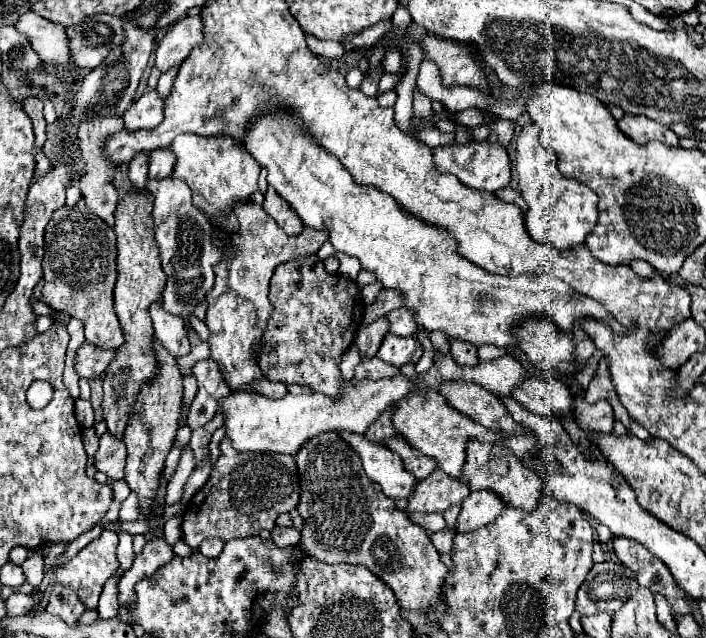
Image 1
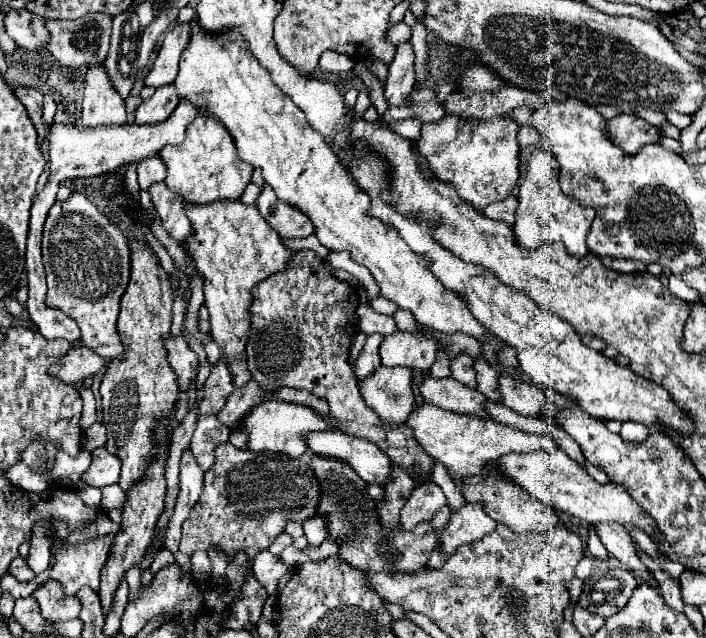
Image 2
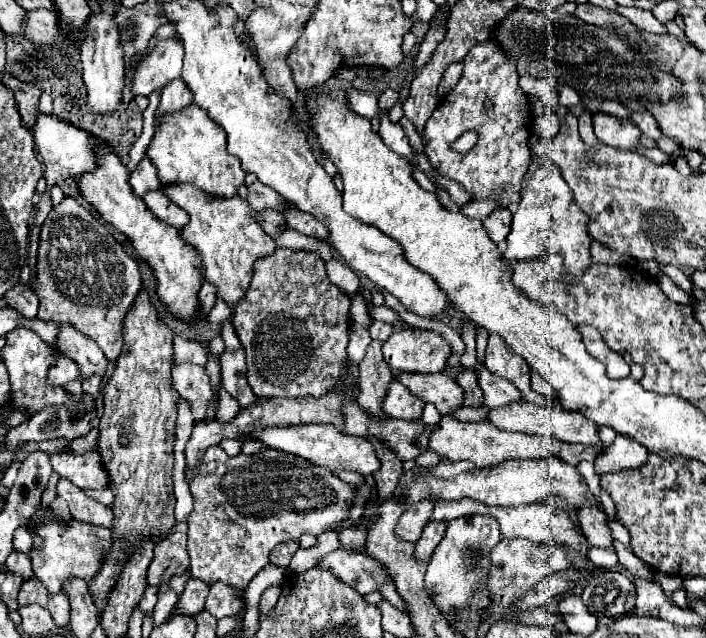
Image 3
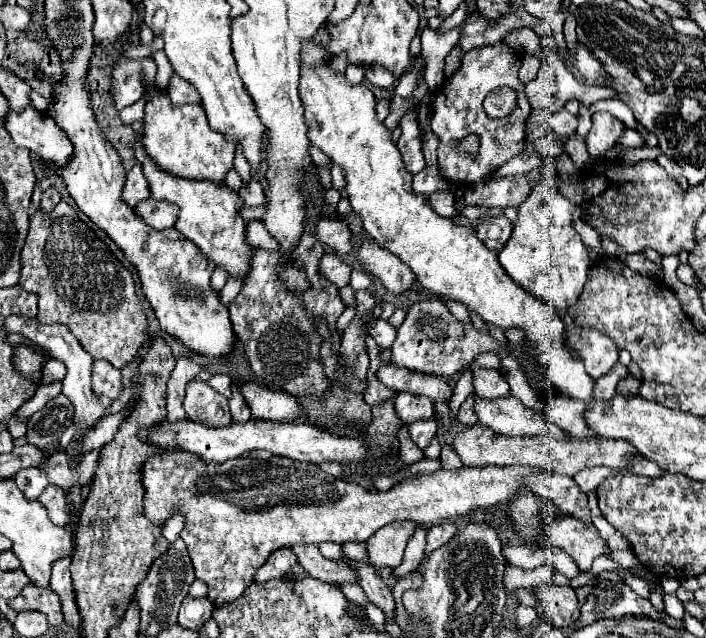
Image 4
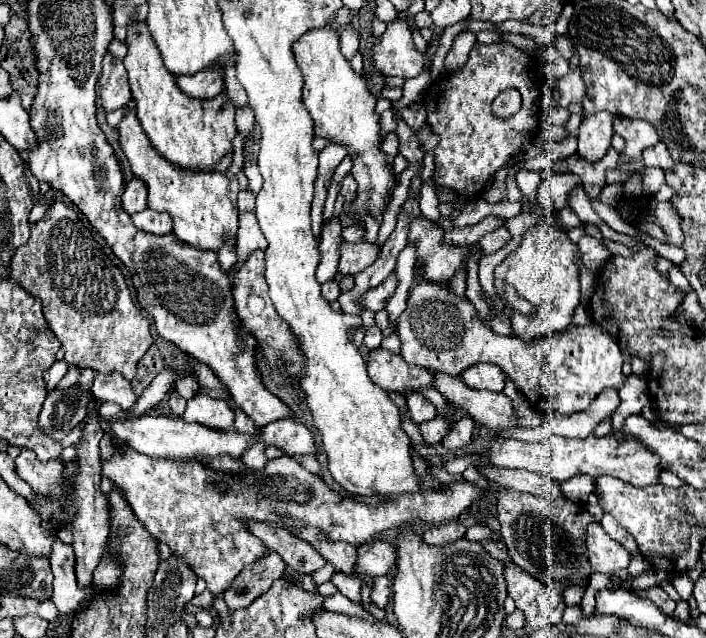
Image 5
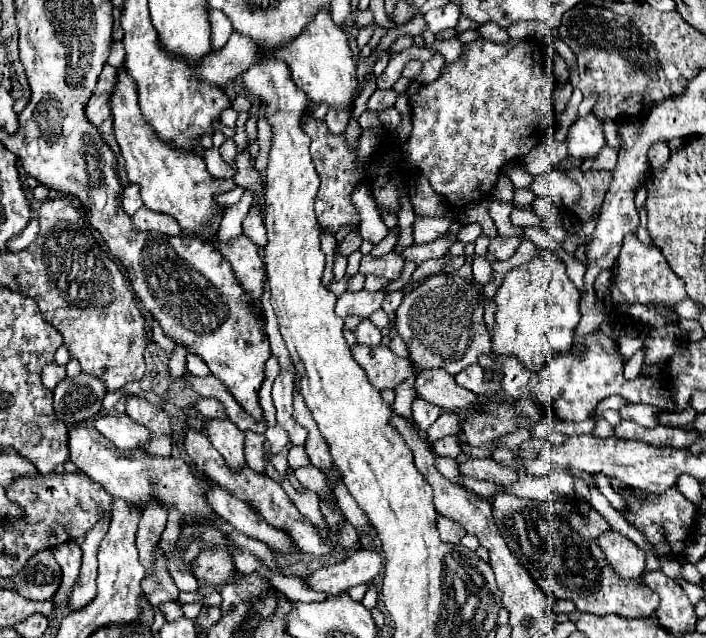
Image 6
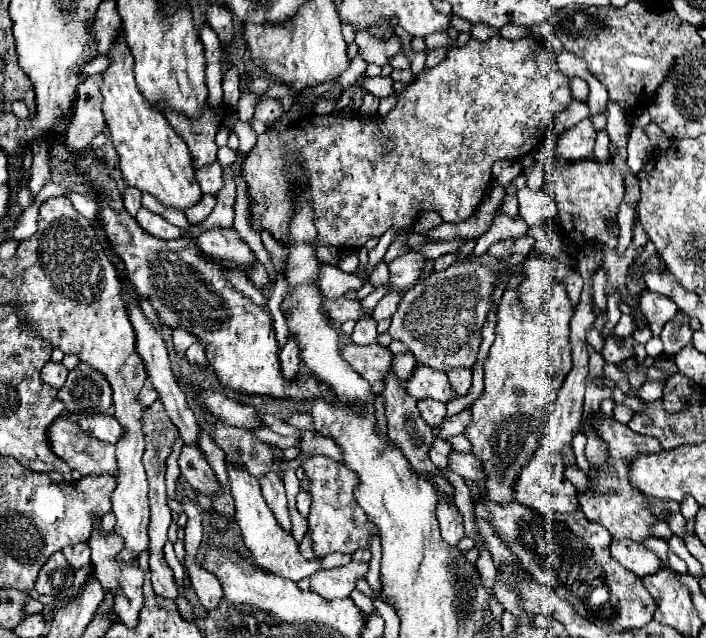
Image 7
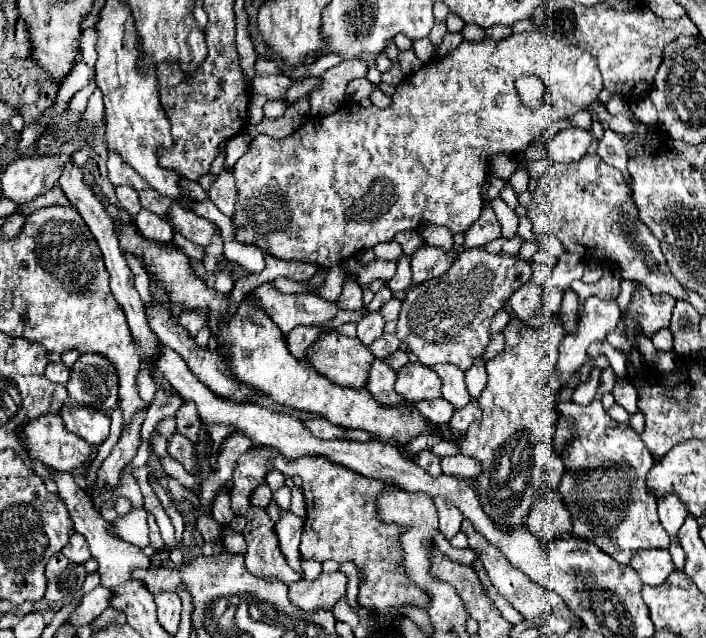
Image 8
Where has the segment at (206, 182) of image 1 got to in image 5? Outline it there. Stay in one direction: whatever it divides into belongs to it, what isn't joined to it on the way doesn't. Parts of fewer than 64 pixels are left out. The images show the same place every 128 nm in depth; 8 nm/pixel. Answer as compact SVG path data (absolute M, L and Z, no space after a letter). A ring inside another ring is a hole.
M130 24L126 44L128 54L124 58L124 66L132 98L136 100L136 114L156 152L178 168L194 172L214 170L216 164L232 152L232 138L236 136L234 108L222 100L222 94L210 100L188 100L178 90L176 78L166 72L146 24Z

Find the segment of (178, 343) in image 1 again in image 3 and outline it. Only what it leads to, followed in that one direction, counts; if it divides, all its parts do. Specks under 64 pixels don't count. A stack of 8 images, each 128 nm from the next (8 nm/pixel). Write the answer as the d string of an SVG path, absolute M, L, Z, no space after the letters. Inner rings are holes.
M182 362L172 366L172 386L178 390L182 398L192 404L194 422L202 422L206 416L206 406L214 396L210 388L210 378L206 376L204 368L198 364Z

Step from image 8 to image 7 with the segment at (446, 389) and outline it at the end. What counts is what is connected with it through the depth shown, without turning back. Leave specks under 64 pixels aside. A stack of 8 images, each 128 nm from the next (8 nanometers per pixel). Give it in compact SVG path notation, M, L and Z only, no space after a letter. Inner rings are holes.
M454 368L452 372L448 372L448 378L450 378L450 384L452 388L460 394L460 396L466 396L470 386L472 386L472 370L466 370L466 368Z

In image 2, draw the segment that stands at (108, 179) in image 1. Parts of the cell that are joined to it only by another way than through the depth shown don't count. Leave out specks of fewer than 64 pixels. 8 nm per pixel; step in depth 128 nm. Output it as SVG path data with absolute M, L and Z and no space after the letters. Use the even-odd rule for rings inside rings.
M102 64L94 66L86 74L84 102L82 102L82 126L96 128L102 124L126 124L124 100L110 88L106 70Z

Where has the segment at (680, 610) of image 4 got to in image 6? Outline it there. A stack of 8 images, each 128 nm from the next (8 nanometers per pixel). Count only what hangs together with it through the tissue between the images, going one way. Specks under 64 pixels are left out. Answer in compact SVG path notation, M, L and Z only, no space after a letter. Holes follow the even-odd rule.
M506 492L494 494L494 522L514 556L528 568L534 582L554 598L574 600L580 612L620 614L626 618L648 618L656 612L660 596L644 582L624 582L614 576L594 540L610 530L610 524L588 502L540 502Z

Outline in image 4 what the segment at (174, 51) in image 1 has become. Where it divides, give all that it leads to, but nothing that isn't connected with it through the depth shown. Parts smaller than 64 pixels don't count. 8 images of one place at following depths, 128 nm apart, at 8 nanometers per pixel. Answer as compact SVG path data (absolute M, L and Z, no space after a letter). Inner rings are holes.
M154 58L118 60L112 74L112 86L116 90L114 94L116 108L122 110L124 106L144 98L148 92L148 86L156 82L156 72L158 68Z

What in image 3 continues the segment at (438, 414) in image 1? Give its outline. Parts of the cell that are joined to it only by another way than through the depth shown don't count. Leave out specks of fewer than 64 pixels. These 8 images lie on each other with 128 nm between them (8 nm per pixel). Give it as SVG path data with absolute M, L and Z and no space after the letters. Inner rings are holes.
M442 416L438 426L432 428L430 434L430 448L440 456L450 462L460 462L468 460L476 464L476 468L488 468L496 466L504 460L514 460L514 458L550 458L558 456L570 464L578 464L580 460L594 460L596 448L590 446L580 446L580 444L566 444L554 436L538 436L538 434L518 434L518 432L506 432L490 424L488 420L484 422L460 422L454 416Z

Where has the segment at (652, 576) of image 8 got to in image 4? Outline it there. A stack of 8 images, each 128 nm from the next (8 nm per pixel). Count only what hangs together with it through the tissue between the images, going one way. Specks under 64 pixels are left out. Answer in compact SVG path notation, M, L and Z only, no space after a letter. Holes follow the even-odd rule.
M572 516L552 518L544 526L544 536L546 536L548 544L568 552L574 558L574 562L578 564L578 568L584 572L590 570L596 556L610 552L610 548L598 536L594 526L586 528L580 520L576 520Z

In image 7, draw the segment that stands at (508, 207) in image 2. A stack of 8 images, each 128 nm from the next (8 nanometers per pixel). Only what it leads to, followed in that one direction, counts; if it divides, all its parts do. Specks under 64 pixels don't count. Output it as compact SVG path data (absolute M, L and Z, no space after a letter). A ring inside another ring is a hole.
M522 236L522 238L508 238L492 244L488 248L488 254L492 256L510 256L510 254L528 254L534 248L534 238L532 236Z

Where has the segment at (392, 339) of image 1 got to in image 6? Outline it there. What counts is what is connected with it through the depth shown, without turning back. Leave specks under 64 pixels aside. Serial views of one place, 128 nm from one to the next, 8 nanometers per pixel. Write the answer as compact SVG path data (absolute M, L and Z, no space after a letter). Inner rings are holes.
M436 274L404 296L396 310L396 328L416 368L442 368L458 374L466 366L478 364L480 356L494 360L492 336L486 330L482 314L482 298L472 282L452 274ZM596 330L584 338L584 356L578 356L574 352L556 354L542 372L530 372L514 356L502 356L498 364L502 364L504 378L501 386L507 394L512 398L528 398L528 396L536 398L544 410L558 410L558 420L582 422L594 412L600 400L612 394L622 396L634 404L644 402L644 404L658 406L664 412L674 410L670 408L670 396L666 396L666 388L662 388L660 380L640 376L628 382L624 378L618 344L602 330Z

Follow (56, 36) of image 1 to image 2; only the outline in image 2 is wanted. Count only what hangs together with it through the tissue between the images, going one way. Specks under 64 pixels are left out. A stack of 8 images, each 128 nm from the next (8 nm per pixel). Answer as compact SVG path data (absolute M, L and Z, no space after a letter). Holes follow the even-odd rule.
M26 8L18 10L18 12L4 12L4 26L6 32L10 34L10 38L26 50L46 50L46 44L50 40L50 32L46 28L46 20L38 14L28 12Z

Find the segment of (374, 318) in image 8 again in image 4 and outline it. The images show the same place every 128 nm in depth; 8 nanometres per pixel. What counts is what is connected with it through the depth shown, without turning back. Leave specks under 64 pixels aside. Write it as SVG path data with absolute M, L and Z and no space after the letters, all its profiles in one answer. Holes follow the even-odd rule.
M378 320L378 322L372 326L370 334L372 334L372 338L376 340L376 344L378 344L380 348L390 348L390 344L392 344L394 338L396 338L396 328L390 326L386 320Z

